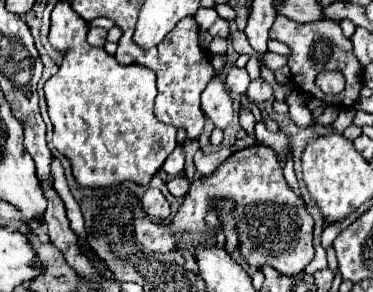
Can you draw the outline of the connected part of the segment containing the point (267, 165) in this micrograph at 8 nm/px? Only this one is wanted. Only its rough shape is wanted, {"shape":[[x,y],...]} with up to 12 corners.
{"shape":[[266,145],[234,151],[196,177],[170,227],[136,219],[136,239],[166,253],[208,203],[234,203],[250,267],[298,275],[314,219]]}

